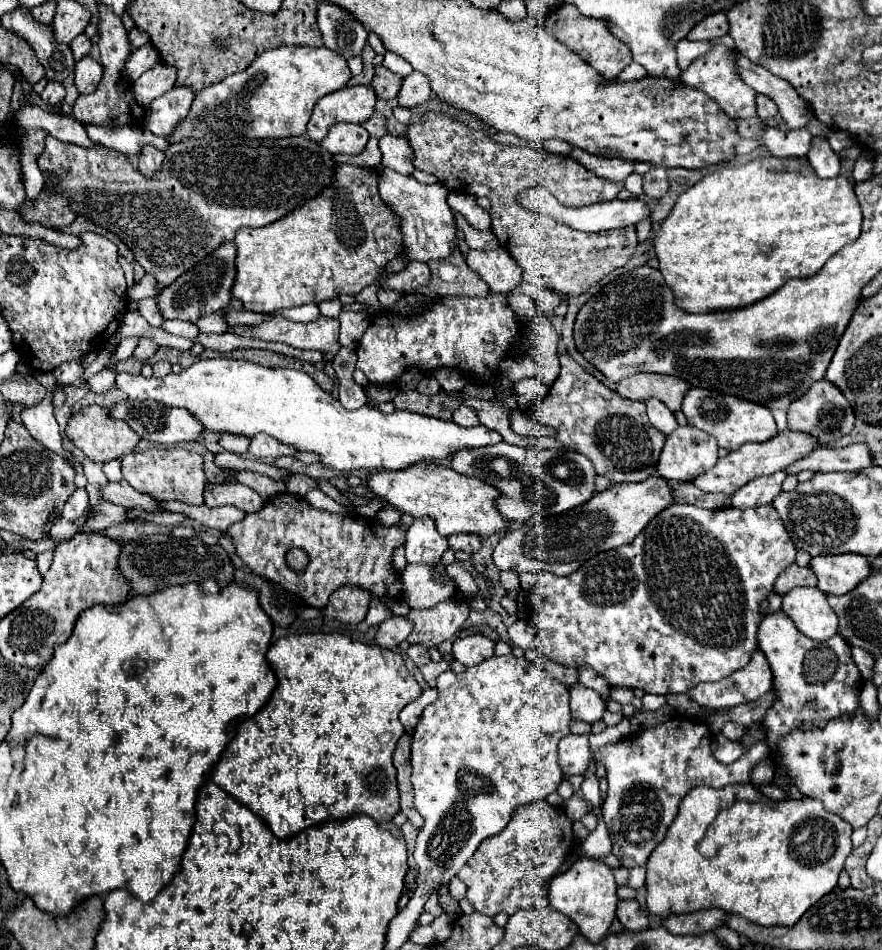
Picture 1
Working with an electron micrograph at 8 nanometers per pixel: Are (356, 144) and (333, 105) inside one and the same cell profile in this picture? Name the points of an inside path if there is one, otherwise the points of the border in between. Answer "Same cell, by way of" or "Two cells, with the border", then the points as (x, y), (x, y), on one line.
Two cells, with the border (321, 144), (321, 141), (327, 136), (328, 130), (333, 125), (335, 125), (335, 123), (339, 124), (353, 122), (356, 124), (361, 124)

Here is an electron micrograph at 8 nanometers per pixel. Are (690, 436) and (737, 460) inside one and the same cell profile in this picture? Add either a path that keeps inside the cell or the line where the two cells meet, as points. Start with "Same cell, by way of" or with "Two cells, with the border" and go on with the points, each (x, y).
Two cells, with the border (693, 482), (699, 475), (706, 473), (709, 469), (711, 469), (711, 467), (714, 467), (715, 463), (717, 463), (717, 461), (720, 458)

